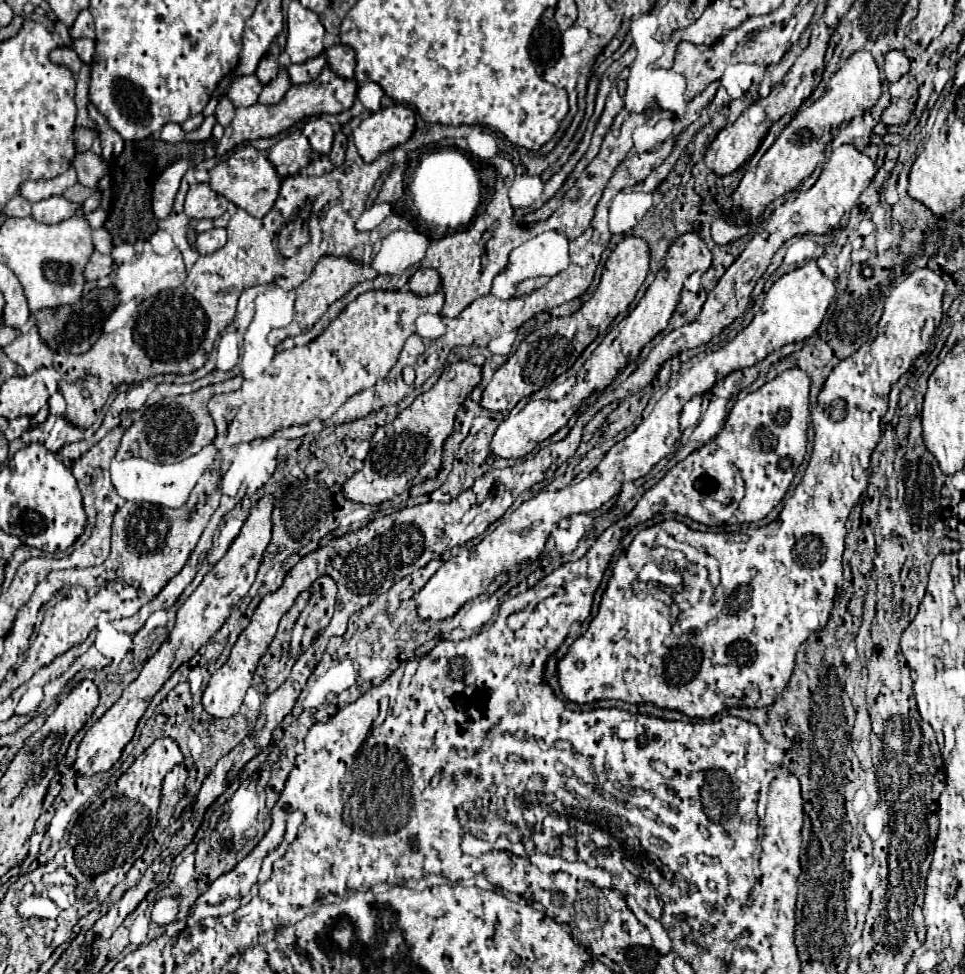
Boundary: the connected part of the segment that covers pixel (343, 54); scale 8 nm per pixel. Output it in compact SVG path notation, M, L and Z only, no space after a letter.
M333 45L331 49L325 51L327 53L327 63L329 69L343 77L343 79L353 79L353 69L355 69L355 53L351 47L345 45Z

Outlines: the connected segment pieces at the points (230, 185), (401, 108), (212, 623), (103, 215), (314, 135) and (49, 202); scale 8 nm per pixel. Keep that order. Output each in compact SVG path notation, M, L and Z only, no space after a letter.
M251 145L241 147L241 149L235 151L227 161L221 161L219 165L215 165L215 167L209 171L209 175L211 175L209 185L211 185L211 189L213 189L215 193L227 197L227 199L233 201L237 207L245 209L249 215L253 215L253 217L257 217L257 219L265 217L265 215L271 211L275 199L279 197L279 187L281 187L281 177L279 177L279 173L275 171L273 163L267 159L267 155L261 153L261 151L257 151L257 149L251 147Z
M391 105L371 113L353 131L353 141L363 157L371 163L381 153L405 143L415 129L415 113L407 105Z
M263 495L259 503L251 509L241 533L235 537L225 557L213 565L213 569L203 577L201 585L191 593L191 597L177 611L177 621L169 639L143 665L139 677L123 689L123 695L119 697L119 701L99 721L95 721L93 727L85 733L77 751L77 761L73 765L77 773L95 775L99 771L111 769L113 763L119 761L125 745L133 739L135 727L139 719L143 717L143 713L147 711L153 695L163 687L163 683L175 673L179 665L187 663L199 651L199 647L205 645L223 627L233 607L237 607L239 601L249 593L255 581L257 569L261 565L263 551L271 541L271 511L273 511L273 495Z
M95 209L93 213L83 215L83 217L89 221L89 225L91 225L93 229L99 229L99 227L105 223L105 219L107 219L107 211L103 211L103 209Z
M315 117L315 119L309 119L303 127L303 133L305 137L309 139L311 147L323 155L327 155L331 151L331 145L333 145L333 127L331 123L327 123L325 119L321 117Z
M49 197L39 203L33 203L33 213L31 213L31 217L37 223L59 223L73 215L83 215L83 211L79 205L71 203L65 197Z

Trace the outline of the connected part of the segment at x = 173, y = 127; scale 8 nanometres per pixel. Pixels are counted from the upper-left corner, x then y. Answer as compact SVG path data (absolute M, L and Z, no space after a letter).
M167 123L161 129L161 139L167 141L167 143L181 143L185 139L185 131L177 123Z

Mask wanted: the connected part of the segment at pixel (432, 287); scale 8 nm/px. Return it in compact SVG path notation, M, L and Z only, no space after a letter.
M419 267L417 273L409 279L409 289L419 297L437 293L439 287L441 287L441 277L439 277L439 273L435 269Z

